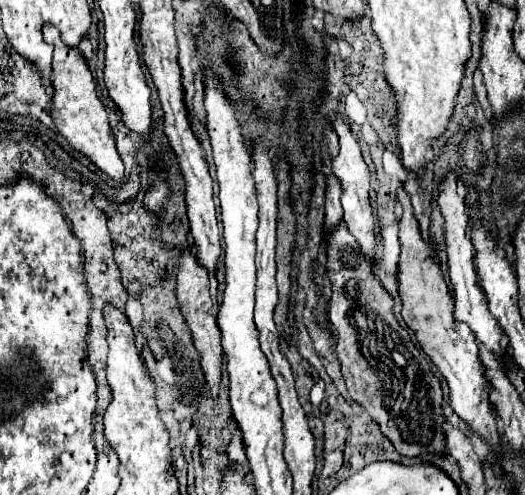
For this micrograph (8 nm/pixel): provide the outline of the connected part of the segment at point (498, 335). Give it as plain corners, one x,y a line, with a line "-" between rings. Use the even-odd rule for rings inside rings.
445,173
439,185
439,195
437,195
437,205
441,209
441,215
445,219
445,241
447,241
447,265
449,265
449,281
455,289
455,317
463,323
467,323
475,337
477,343
483,343
487,349
493,353
503,355
503,351
509,345
509,337
505,337
505,331
501,325
497,325
497,319
489,313
489,303
479,287
479,275
473,265
473,245
467,237
467,213
465,213
465,203
463,197
457,193
457,175
455,173

